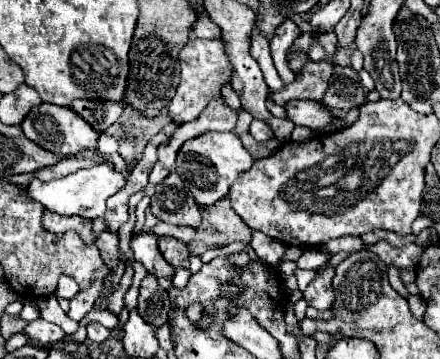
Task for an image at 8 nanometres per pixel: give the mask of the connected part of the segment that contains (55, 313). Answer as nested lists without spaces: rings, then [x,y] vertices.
[[[54,294],[38,298],[38,300],[36,300],[36,304],[38,304],[38,310],[40,310],[40,316],[42,316],[44,320],[50,320],[50,322],[58,324],[58,326],[68,334],[68,336],[70,336],[70,334],[74,334],[74,332],[80,328],[80,324],[78,324],[78,322],[70,320],[70,318],[64,314],[64,310],[60,307]]]

